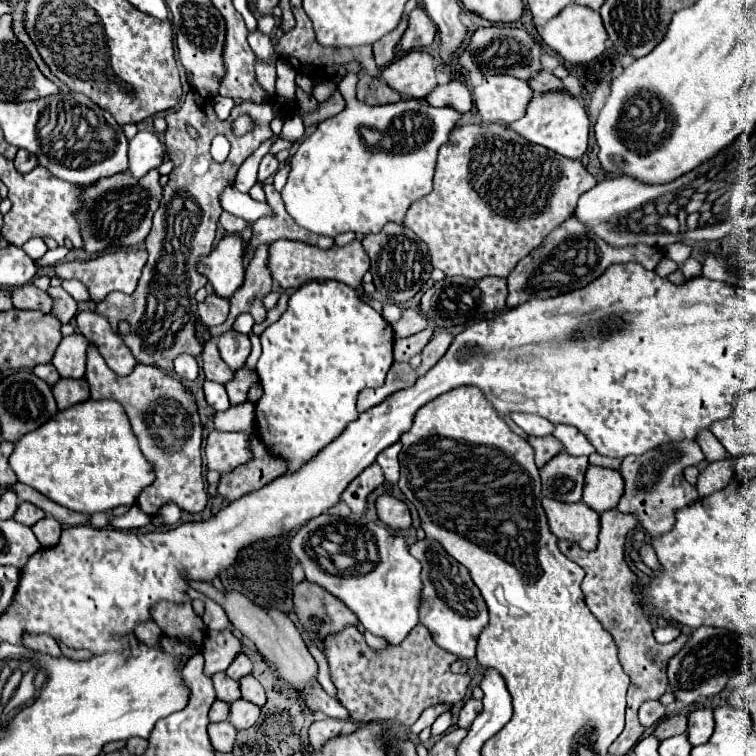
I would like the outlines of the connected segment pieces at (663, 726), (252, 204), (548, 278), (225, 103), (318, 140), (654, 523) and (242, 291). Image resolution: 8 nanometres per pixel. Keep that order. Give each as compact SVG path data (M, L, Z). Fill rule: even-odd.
M672 715L672 717L662 719L662 721L656 725L654 735L662 741L662 739L668 739L668 737L686 733L686 727L688 727L688 719L686 719L686 715Z
M226 187L220 195L220 203L222 203L224 211L228 211L236 217L242 217L248 223L254 223L262 217L272 217L274 215L274 211L268 203L254 201L248 193L238 191L236 187Z
M570 217L556 231L552 231L540 247L530 251L510 271L506 305L510 309L514 309L532 297L548 299L548 297L558 297L558 295L570 293L574 289L586 287L590 281L600 277L614 263L634 261L634 263L640 263L644 269L654 269L658 265L658 261L662 259L662 255L664 253L660 249L648 247L648 245L634 245L630 249L616 249L616 247L604 245L604 241L600 241L600 237L588 235L584 225L580 225L580 221L574 221L574 217Z
M218 95L213 99L213 102L214 109L219 119L221 119L222 121L227 120L233 108L234 100L228 97L221 97L220 95Z
M354 73L338 83L346 107L316 125L288 161L290 173L282 189L286 211L316 235L336 237L346 231L370 235L386 223L402 223L408 207L432 191L438 149L462 119L456 109L438 109L424 99L370 107L356 99L356 83Z
M680 441L672 445L662 445L658 451L644 453L640 457L626 457L620 465L620 475L624 479L624 495L618 503L618 511L634 513L640 517L640 525L652 539L668 533L674 527L674 513L698 501L694 485L684 479L684 469L704 461L704 453L696 441Z
M268 247L256 249L256 257L250 261L246 269L244 283L230 297L230 315L222 325L210 329L212 337L218 337L224 331L230 331L236 317L242 313L250 313L256 323L262 323L266 319L266 309L260 305L260 297L268 293L272 285L272 277L266 267L266 257L268 257Z

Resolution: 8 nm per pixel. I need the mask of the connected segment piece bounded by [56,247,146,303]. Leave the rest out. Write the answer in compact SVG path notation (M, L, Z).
M136 247L136 249L120 249L116 253L106 253L102 257L90 259L90 261L68 261L56 265L56 273L60 279L78 279L88 287L90 299L94 303L100 303L108 293L112 291L122 291L122 293L132 293L138 285L138 279L142 275L146 263L146 249Z

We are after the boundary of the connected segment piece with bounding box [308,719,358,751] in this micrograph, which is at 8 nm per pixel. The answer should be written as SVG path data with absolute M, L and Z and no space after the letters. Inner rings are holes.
M322 719L322 721L314 721L308 729L308 739L310 745L314 747L314 751L318 751L326 741L334 739L334 737L342 737L342 735L350 735L358 729L356 723L352 721L338 721L338 719Z

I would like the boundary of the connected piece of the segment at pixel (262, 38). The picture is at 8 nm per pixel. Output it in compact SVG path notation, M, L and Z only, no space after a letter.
M256 31L256 33L248 35L248 43L250 43L250 47L252 47L252 51L254 51L254 55L256 55L258 61L266 63L266 61L272 59L274 45L272 45L270 37L266 37L266 35L262 35L262 33Z

